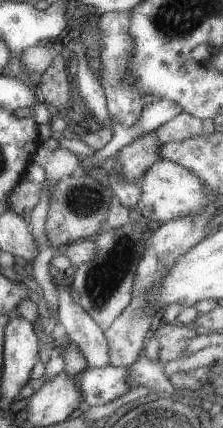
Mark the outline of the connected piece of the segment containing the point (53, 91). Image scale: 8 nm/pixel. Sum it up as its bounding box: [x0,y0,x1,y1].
[35,55,69,108]

